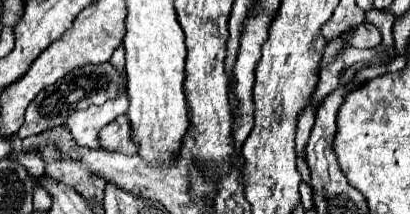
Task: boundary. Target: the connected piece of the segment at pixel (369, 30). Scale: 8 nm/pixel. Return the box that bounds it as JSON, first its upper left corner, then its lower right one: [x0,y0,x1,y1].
[349,23,381,49]

